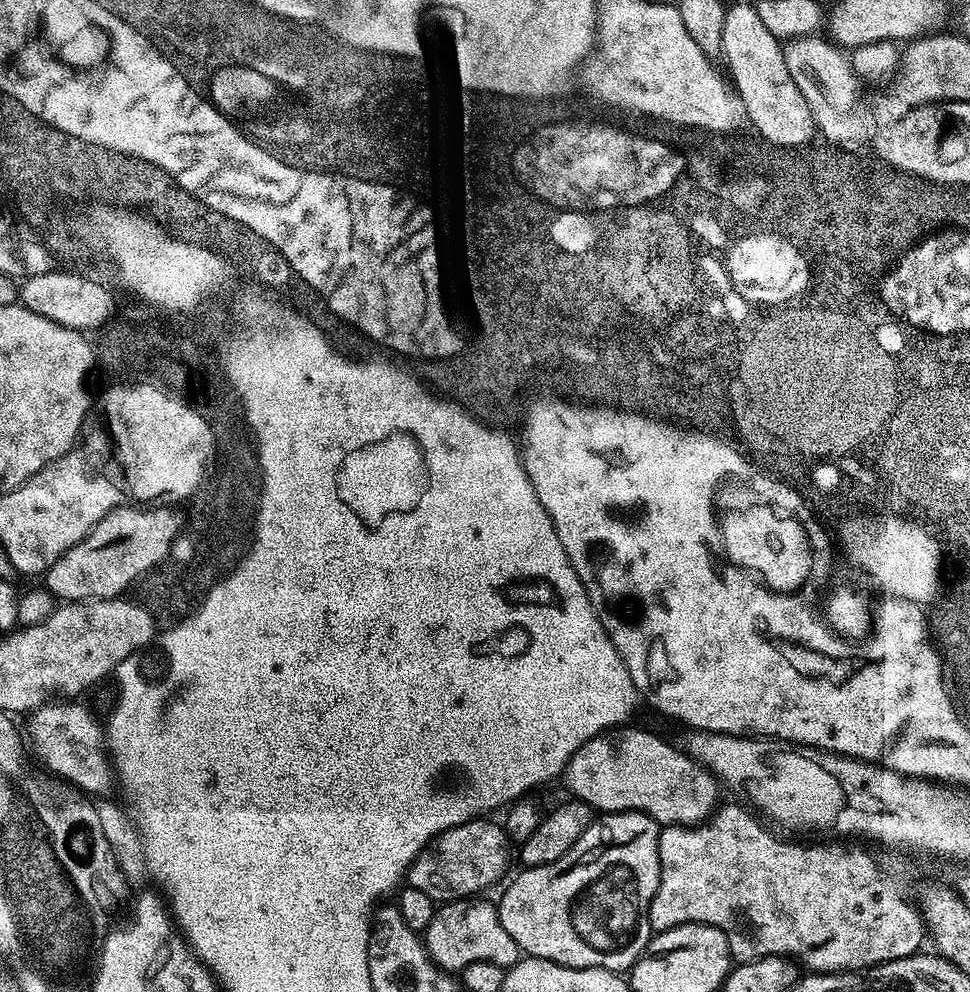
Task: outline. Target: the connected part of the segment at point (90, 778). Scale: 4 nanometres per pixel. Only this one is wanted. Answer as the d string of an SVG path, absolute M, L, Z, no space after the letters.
M51 702L41 705L27 717L28 732L26 728L26 740L30 745L30 752L33 752L50 771L53 777L67 782L80 789L85 794L102 792L110 784L110 762L106 757L106 740L102 735L102 728L92 721L92 716L78 702Z

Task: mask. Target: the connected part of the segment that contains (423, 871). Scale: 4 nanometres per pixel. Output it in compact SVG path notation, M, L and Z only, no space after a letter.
M477 818L449 826L412 861L406 873L407 883L422 890L422 894L431 900L447 902L475 897L483 893L480 892L483 888L498 883L500 879L503 881L504 871L508 868L510 841L499 823L491 824L488 820L491 819Z

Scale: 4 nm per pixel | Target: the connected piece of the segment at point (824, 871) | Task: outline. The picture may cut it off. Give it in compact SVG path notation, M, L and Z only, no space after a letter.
M728 804L725 808L717 807L703 823L695 823L691 826L661 827L660 841L658 842L660 881L658 882L658 890L652 899L652 905L648 907L648 921L653 933L665 932L671 928L676 928L680 924L709 924L718 930L722 930L722 934L726 934L728 950L736 964L749 964L752 960L761 960L767 956L783 956L785 958L795 958L801 965L804 963L808 970L816 974L825 972L852 974L855 973L855 968L867 970L876 964L906 958L907 956L915 956L921 951L920 943L925 943L926 933L924 923L920 919L917 909L909 901L908 905L884 881L884 876L876 869L875 862L862 849L843 848L840 845L843 843L840 842L820 842L824 844L812 844L809 848L804 844L787 844L786 841L771 836L763 828L765 825L747 807L744 808L739 808L736 804Z

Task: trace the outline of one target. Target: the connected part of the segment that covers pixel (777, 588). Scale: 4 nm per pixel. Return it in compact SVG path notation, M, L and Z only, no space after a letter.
M774 516L774 522L750 524L750 530L744 530L742 526L721 526L721 528L734 530L734 532L718 532L719 539L724 543L724 552L728 555L727 563L737 568L751 570L774 592L799 593L804 584L811 583L818 570L818 554L812 549L815 542L812 539L812 516L794 516L792 522L784 516Z

